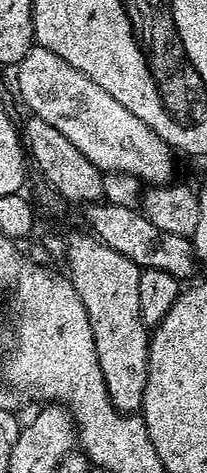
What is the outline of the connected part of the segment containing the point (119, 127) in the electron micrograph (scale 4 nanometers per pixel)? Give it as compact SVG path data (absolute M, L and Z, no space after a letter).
M38 46L31 47L29 54L25 54L23 61L17 65L17 72L19 96L31 107L30 115L45 118L49 126L61 130L61 134L65 134L65 138L69 138L69 142L73 142L73 146L77 146L77 150L81 150L81 154L85 154L85 158L89 158L89 162L93 162L93 166L97 166L100 172L133 175L147 186L172 183L171 175L175 172L176 153L171 145L166 144L156 132L149 130L149 126L145 126L145 122L137 118L137 114L125 110L125 106L117 102L117 98L105 94L105 90L101 90L101 86L97 86L93 78L81 74L81 70L69 66L69 62L57 58L53 50L45 50Z

